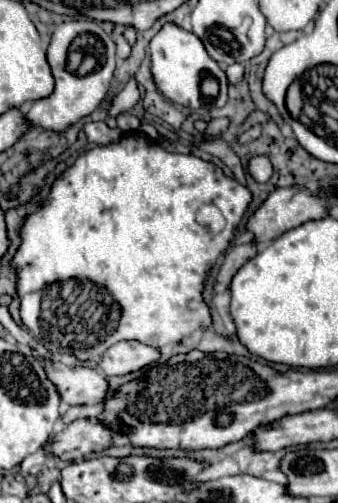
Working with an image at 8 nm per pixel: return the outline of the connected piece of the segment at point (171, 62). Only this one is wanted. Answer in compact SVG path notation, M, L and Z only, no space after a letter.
M164 24L162 30L152 38L150 42L150 56L152 56L152 76L154 82L160 90L162 96L170 98L174 104L198 110L204 106L202 102L202 94L200 94L200 80L202 74L208 72L212 76L216 76L220 80L220 94L214 98L212 104L216 104L216 108L224 106L228 100L228 80L226 74L222 72L222 68L208 56L204 44L200 42L200 38L192 32L186 32L182 28L178 28L176 24Z

